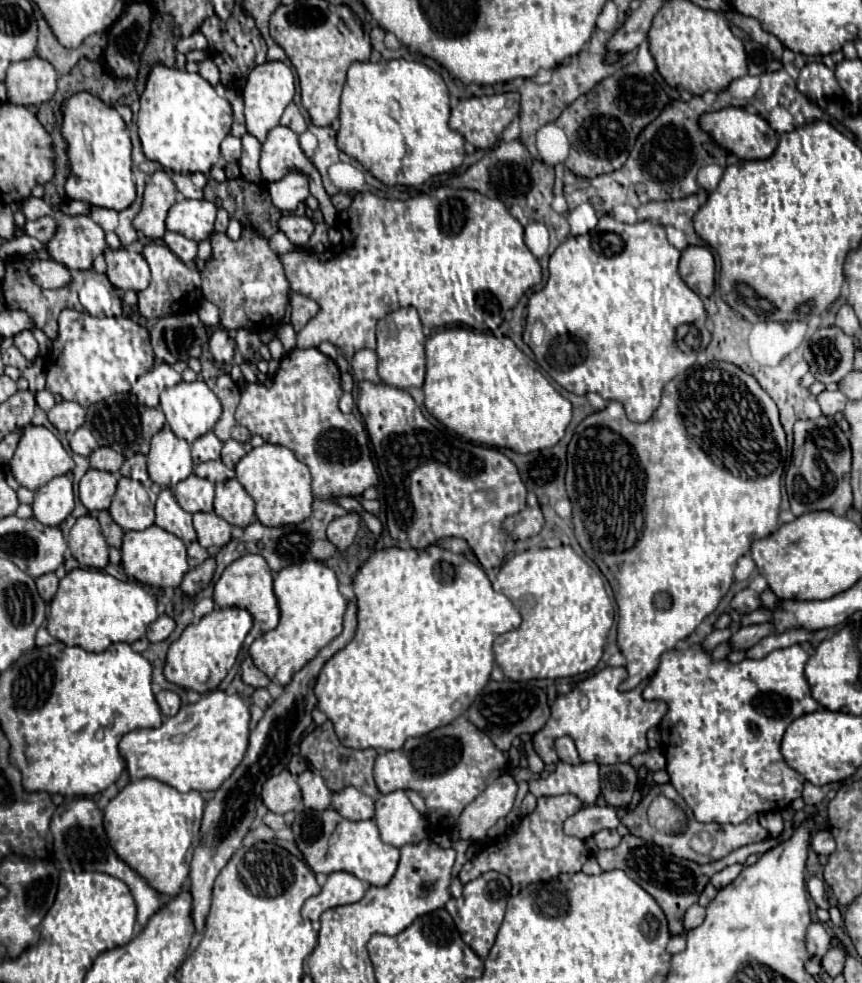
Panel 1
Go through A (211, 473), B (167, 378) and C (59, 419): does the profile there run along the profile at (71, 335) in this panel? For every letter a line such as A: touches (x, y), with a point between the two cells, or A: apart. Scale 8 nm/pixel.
A: apart
B: touches (148, 370)
C: touches (75, 402)

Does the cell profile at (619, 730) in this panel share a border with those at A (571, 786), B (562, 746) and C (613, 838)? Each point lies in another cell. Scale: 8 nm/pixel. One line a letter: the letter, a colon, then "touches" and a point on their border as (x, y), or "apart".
A: touches (590, 762)
B: touches (573, 743)
C: apart

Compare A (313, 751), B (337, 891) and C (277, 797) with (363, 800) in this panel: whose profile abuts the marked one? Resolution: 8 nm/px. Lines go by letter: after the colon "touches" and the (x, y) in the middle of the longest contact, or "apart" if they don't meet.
A: touches (357, 789)
B: apart
C: apart

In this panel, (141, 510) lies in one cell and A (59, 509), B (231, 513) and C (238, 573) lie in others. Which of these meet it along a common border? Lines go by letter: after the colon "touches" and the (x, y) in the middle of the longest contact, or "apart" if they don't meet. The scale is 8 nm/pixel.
A: apart
B: apart
C: apart

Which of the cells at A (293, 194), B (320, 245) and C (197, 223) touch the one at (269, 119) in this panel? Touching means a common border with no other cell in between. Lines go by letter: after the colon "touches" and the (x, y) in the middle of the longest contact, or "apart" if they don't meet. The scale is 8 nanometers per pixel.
A: apart
B: touches (269, 132)
C: apart

